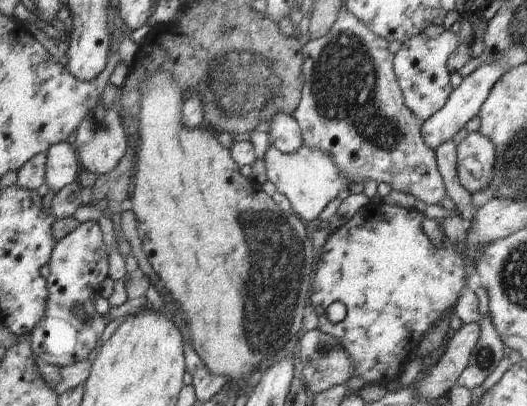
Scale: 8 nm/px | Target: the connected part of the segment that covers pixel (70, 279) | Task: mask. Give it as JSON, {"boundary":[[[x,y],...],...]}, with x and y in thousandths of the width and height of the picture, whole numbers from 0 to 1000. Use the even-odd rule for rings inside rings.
{"boundary":[[[167,542],[152,549],[146,564],[108,594],[91,650],[95,675],[87,702],[93,727],[85,776],[55,825],[59,865],[70,899],[131,904],[167,884],[201,805],[199,791],[184,776],[176,741],[180,724],[192,714],[192,697],[207,682],[203,613],[186,547]],[[140,751],[154,754],[161,776],[171,781],[169,796],[146,783]]]}

